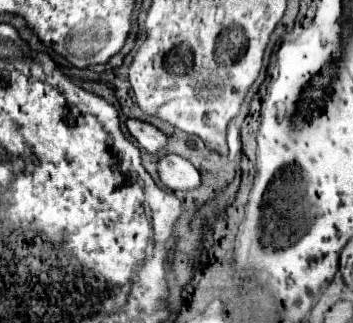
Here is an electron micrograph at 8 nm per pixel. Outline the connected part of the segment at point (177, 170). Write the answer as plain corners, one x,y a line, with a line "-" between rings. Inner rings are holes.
168,154
158,162
160,180
172,190
194,190
202,184
198,170
184,158
176,154

